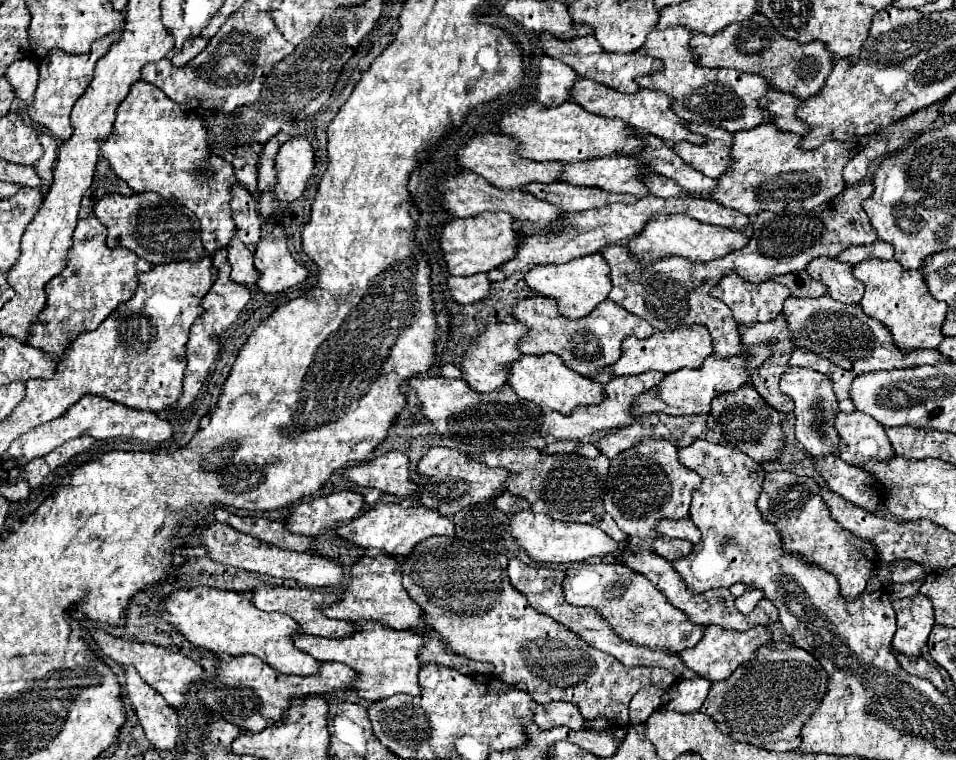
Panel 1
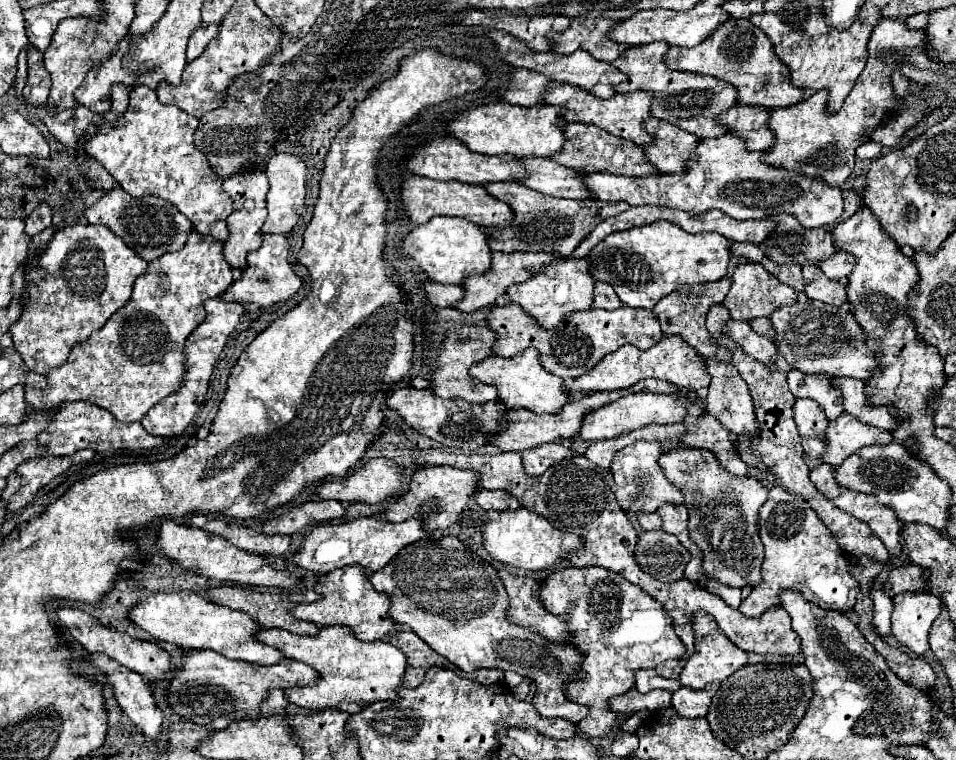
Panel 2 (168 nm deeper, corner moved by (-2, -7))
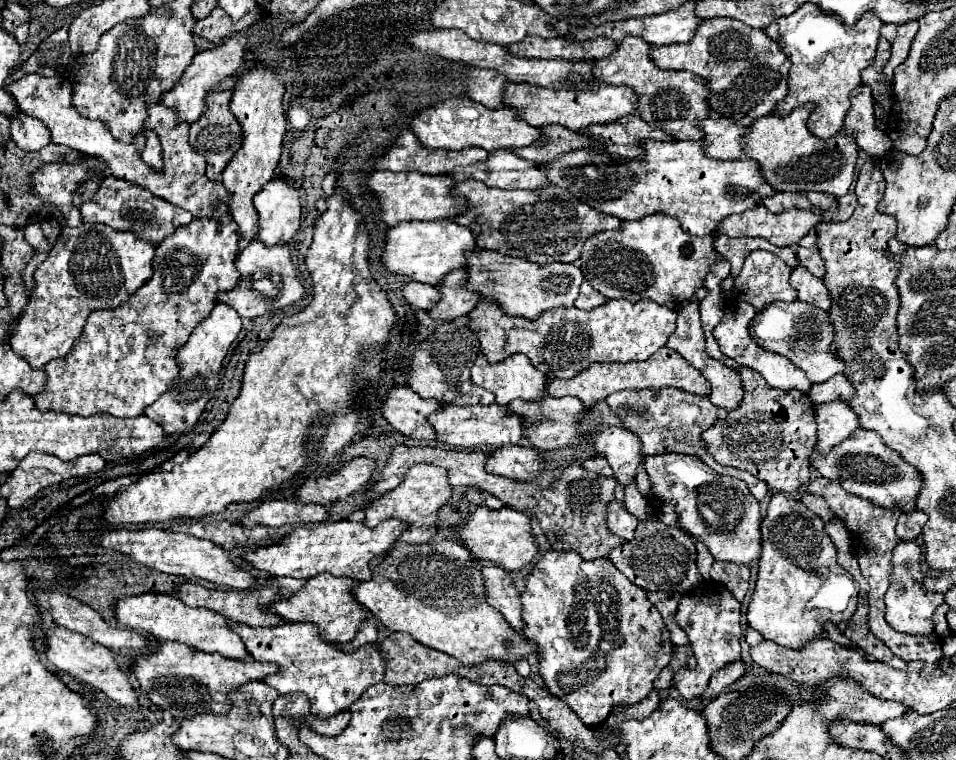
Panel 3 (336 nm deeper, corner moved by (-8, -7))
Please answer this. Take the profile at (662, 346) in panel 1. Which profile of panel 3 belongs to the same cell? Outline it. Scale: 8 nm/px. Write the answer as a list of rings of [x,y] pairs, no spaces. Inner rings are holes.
[[[666,346],[660,348],[656,354],[652,354],[644,362],[592,364],[584,372],[580,372],[578,376],[570,378],[570,380],[550,380],[546,384],[546,394],[554,396],[554,398],[574,396],[574,398],[582,400],[584,408],[592,408],[592,406],[596,406],[596,402],[604,400],[606,396],[610,396],[612,392],[618,392],[618,390],[642,390],[642,388],[662,388],[662,386],[674,386],[674,388],[680,388],[680,390],[696,394],[696,396],[710,394],[710,386],[708,386],[706,378],[696,368],[692,368],[680,354],[676,354],[674,350],[668,350]]]

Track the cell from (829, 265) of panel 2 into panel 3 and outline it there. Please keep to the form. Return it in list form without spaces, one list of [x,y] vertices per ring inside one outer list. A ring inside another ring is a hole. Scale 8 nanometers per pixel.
[[[800,246],[800,248],[796,250],[796,258],[798,258],[800,266],[804,266],[810,274],[814,274],[814,276],[818,276],[818,278],[824,276],[824,262],[822,262],[820,252],[816,250],[816,246],[812,246],[812,248],[802,248],[802,246]]]

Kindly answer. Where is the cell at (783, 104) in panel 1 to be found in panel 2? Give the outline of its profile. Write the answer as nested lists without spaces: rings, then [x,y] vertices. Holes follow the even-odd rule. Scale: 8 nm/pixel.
[[[732,106],[720,114],[720,122],[724,122],[732,134],[738,134],[746,140],[748,150],[768,150],[774,146],[774,132],[768,126],[770,108],[764,106]]]

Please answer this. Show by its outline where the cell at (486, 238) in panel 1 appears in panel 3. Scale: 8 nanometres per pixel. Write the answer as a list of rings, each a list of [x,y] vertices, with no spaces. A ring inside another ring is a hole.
[[[450,220],[400,222],[386,232],[382,266],[392,274],[408,276],[412,282],[436,286],[444,278],[444,274],[464,266],[466,252],[478,252],[476,240],[466,226],[458,226]]]

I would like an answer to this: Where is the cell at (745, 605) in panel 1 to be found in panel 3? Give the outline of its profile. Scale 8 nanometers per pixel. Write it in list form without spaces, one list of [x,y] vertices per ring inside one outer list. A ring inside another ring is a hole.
[[[774,494],[768,504],[766,518],[762,520],[762,554],[758,562],[758,580],[756,590],[750,598],[746,620],[748,626],[758,630],[764,640],[772,640],[778,646],[788,650],[800,650],[810,640],[824,634],[824,624],[840,624],[852,618],[858,604],[856,582],[852,576],[837,563],[837,551],[834,542],[824,530],[824,522],[808,510],[800,500]]]

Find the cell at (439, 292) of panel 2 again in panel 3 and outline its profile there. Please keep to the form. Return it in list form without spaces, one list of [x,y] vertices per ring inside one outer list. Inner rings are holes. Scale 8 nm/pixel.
[[[406,282],[402,286],[402,292],[404,292],[406,304],[410,304],[414,308],[428,310],[428,306],[434,306],[440,300],[440,292],[436,286],[428,286],[428,284],[420,284],[420,282]]]

